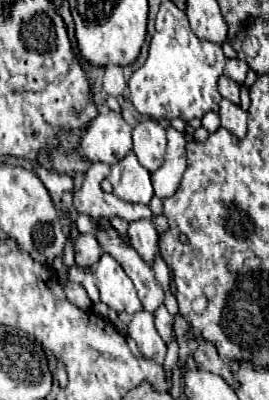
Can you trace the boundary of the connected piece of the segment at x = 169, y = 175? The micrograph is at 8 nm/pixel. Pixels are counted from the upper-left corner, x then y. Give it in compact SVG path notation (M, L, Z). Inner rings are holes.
M167 128L167 156L165 164L151 174L151 182L155 188L155 196L167 198L175 194L179 180L187 168L187 140L181 132Z

